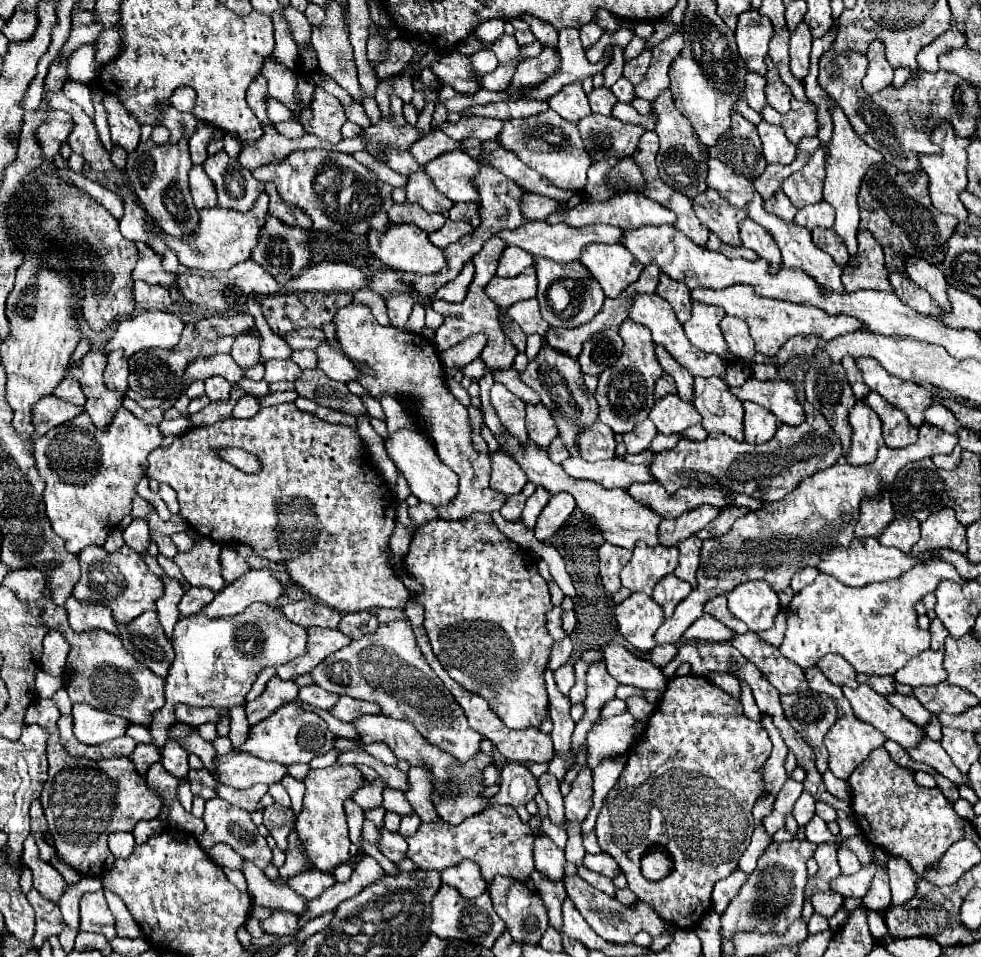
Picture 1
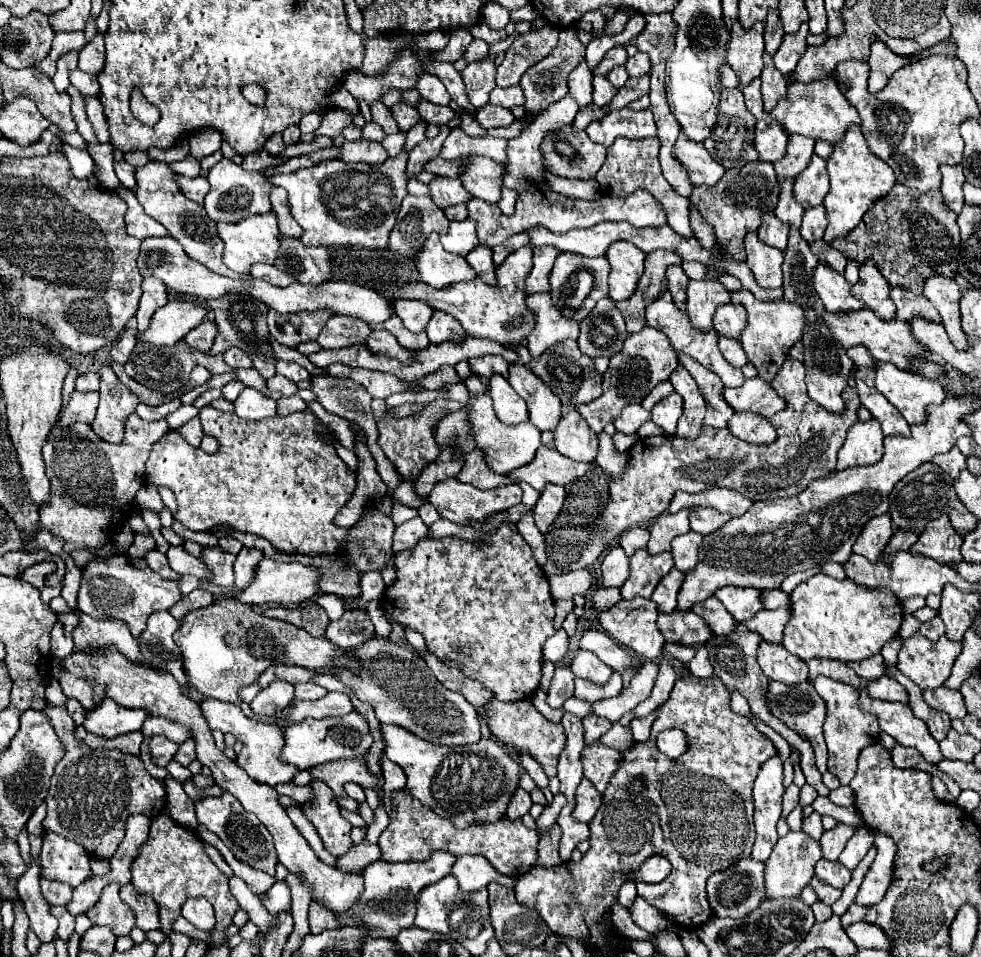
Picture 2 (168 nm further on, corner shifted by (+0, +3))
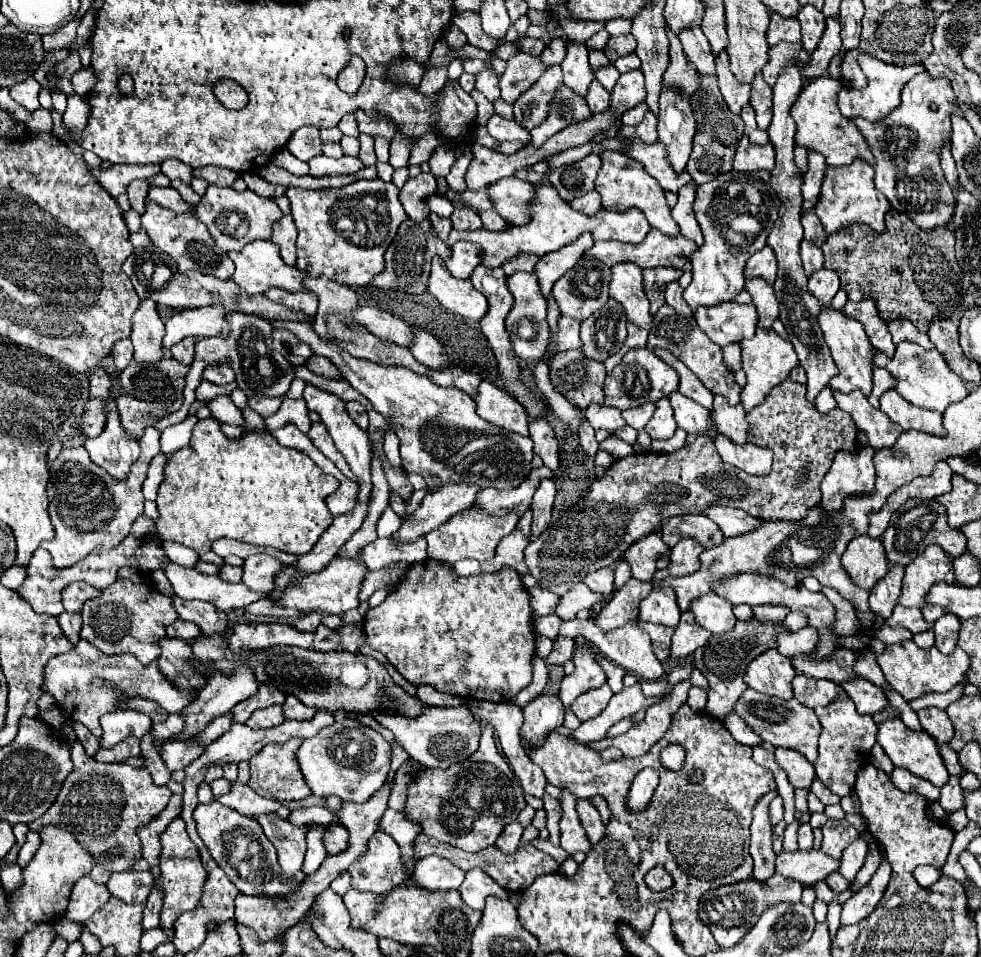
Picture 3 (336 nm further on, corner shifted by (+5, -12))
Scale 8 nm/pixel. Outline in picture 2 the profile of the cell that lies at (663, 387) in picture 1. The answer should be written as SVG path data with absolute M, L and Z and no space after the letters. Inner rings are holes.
M666 380L666 382L662 382L662 384L658 384L646 398L644 398L644 402L642 402L642 406L646 408L646 410L652 410L654 408L654 404L656 402L660 402L662 398L666 398L666 396L670 396L674 392L674 386Z

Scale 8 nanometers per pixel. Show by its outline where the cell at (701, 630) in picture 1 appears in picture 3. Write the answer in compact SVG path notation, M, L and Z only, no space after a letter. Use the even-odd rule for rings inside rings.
M637 621L637 627L641 627L643 631L647 631L647 633L649 633L655 657L657 657L659 661L665 661L665 659L669 657L669 647L671 647L673 629L669 629L669 627L663 627L663 625L645 623L645 621Z

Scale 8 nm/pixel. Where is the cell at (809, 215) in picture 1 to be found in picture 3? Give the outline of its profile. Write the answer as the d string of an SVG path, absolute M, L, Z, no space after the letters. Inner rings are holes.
M801 241L801 257L803 257L803 269L805 269L807 277L811 277L815 271L819 271L823 267L821 249L809 241Z

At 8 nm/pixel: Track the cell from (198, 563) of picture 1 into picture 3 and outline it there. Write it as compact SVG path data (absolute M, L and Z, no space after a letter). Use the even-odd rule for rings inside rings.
M223 565L223 567L221 567L219 577L221 577L221 579L225 579L225 581L231 581L231 583L239 583L239 581L241 581L241 567Z

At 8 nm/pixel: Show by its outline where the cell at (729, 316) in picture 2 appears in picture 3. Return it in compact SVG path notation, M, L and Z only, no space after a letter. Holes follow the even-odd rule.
M727 301L717 307L697 307L695 321L713 343L725 347L755 335L757 311L753 303L739 305L735 301Z

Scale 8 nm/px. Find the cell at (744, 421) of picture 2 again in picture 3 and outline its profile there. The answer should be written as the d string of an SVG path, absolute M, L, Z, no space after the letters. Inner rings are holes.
M725 435L715 437L715 447L725 463L735 465L749 475L769 475L771 471L773 451L765 447L757 447L751 443L745 443L739 447Z

